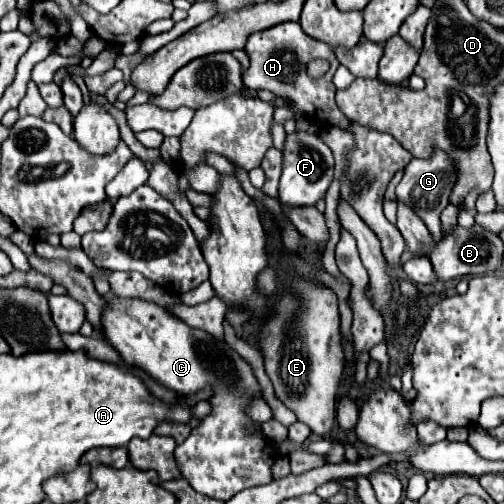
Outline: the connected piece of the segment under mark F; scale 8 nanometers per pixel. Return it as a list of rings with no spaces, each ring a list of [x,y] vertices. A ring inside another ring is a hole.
[[[294,132],[286,136],[286,150],[284,150],[284,170],[280,178],[280,202],[290,208],[302,206],[316,206],[318,200],[324,198],[330,182],[334,178],[334,158],[330,148],[314,134],[308,132]]]

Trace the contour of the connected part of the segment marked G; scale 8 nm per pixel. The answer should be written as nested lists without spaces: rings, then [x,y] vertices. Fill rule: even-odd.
[[[434,150],[434,154],[428,160],[412,158],[408,168],[404,170],[404,178],[396,186],[396,200],[410,206],[424,220],[430,234],[440,240],[442,238],[440,212],[448,206],[448,202],[450,202],[448,198],[450,198],[454,184],[456,184],[456,172],[454,172],[452,162],[448,162],[448,156],[444,156],[442,150]]]

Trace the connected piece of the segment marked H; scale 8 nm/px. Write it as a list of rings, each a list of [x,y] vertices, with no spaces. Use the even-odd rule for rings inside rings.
[[[282,22],[280,26],[272,26],[268,32],[264,30],[260,34],[252,34],[252,38],[248,38],[248,44],[244,50],[250,58],[250,66],[242,72],[242,82],[246,88],[270,90],[276,96],[290,100],[296,106],[296,110],[302,112],[306,118],[316,118],[316,122],[320,122],[324,126],[346,130],[346,126],[350,122],[338,110],[338,106],[334,102],[336,88],[332,84],[332,76],[334,76],[336,68],[340,66],[340,62],[336,62],[336,56],[328,44],[318,42],[312,36],[308,36],[298,22]],[[316,58],[328,60],[328,64],[330,64],[328,72],[320,78],[312,78],[308,74],[308,64]]]

